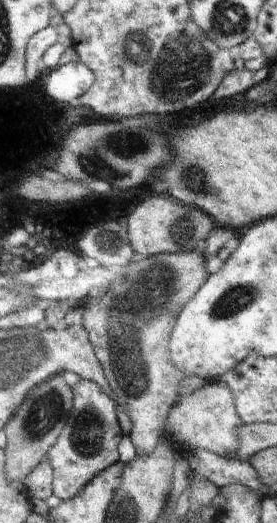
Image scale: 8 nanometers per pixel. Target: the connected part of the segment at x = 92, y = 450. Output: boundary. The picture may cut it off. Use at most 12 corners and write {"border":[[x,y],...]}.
{"border":[[94,381],[73,387],[47,454],[53,495],[74,498],[120,461],[118,406]]}

